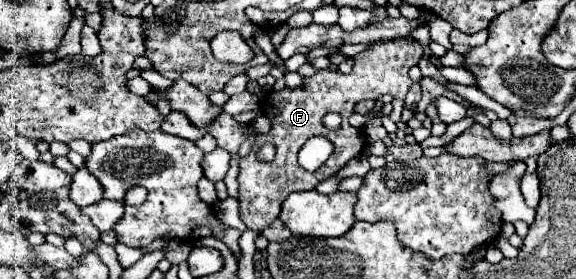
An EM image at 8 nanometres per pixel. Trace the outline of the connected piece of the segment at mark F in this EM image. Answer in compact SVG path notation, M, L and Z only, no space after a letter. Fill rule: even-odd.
M413 38L383 40L371 44L365 52L357 54L353 58L355 62L353 70L347 76L337 70L319 70L311 78L303 78L301 86L295 90L291 88L285 88L281 92L267 90L259 106L263 114L271 120L273 128L269 134L259 134L253 142L251 152L239 162L239 204L241 204L241 218L245 226L255 232L263 232L273 220L277 220L281 212L281 204L291 192L313 190L321 180L331 178L335 172L339 172L349 160L361 156L365 148L365 134L363 130L357 130L347 122L353 112L353 106L367 98L381 98L383 94L405 100L405 94L413 84L407 72L423 58L423 54L425 54L423 46ZM329 112L337 112L343 118L343 126L335 132L327 130L321 122L323 116ZM311 136L323 136L335 146L329 160L315 172L307 172L305 168L299 166L298 162L298 152ZM265 142L277 146L277 154L269 164L259 162L255 156Z

